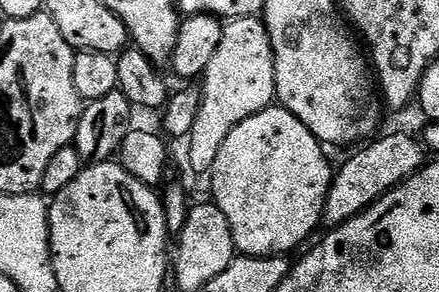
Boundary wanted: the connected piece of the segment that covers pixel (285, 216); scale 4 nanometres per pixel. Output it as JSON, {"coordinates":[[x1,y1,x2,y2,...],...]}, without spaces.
{"coordinates":[[278,105,266,107,261,113,241,121,237,125,237,129,233,129,233,133,229,133,229,137,225,137,225,145,221,145,221,153,217,153,217,161,211,166,209,172,209,180,211,179,210,198,219,206,221,213,225,213,225,221,229,221,229,229,233,233,235,249,240,256,253,259,290,256,292,254,290,251,297,250,318,229,319,223,321,227,325,219,327,194,333,178,333,163,331,167,331,163,327,160,327,155,323,151,326,151,324,144,320,143,313,133,309,133,309,129,305,125,301,125,301,121,297,121,297,117,293,117,293,113,289,113]]}

